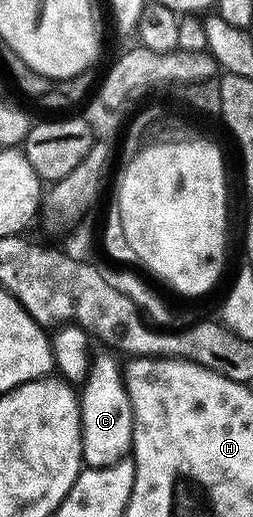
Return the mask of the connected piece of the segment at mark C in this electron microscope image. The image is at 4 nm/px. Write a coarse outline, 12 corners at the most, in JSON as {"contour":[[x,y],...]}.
{"contour":[[91,361],[80,398],[83,463],[132,451],[122,364]]}

